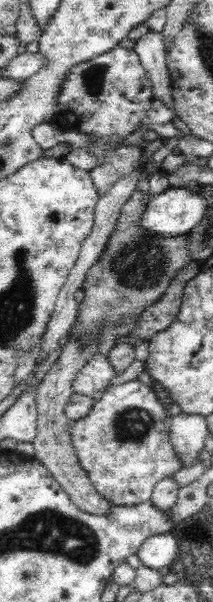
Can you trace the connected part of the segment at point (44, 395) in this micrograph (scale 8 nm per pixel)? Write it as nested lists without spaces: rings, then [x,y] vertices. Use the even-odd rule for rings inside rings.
[[[136,189],[121,208],[117,224],[108,234],[101,254],[87,269],[80,288],[75,322],[69,329],[59,355],[38,384],[35,402],[38,418],[36,437],[32,440],[34,454],[68,494],[70,501],[83,512],[107,516],[112,504],[105,500],[91,484],[87,473],[77,460],[71,439],[70,426],[64,406],[73,391],[72,382],[91,356],[99,353],[103,332],[107,326],[123,326],[125,320],[139,318],[145,308],[157,304],[167,293],[175,276],[193,261],[189,251],[189,233],[179,236],[159,236],[140,227],[140,221],[151,203],[150,194]]]

